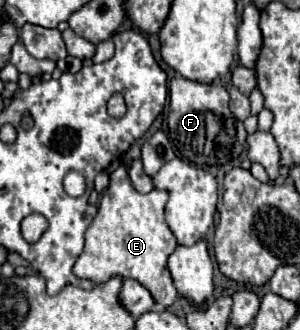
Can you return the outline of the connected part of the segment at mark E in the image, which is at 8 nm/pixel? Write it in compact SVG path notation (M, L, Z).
M120 164L110 174L110 184L102 192L98 214L86 230L86 246L74 264L74 274L78 278L88 278L94 284L106 282L112 276L134 278L150 290L158 306L170 306L178 290L168 272L166 260L178 246L174 232L168 228L164 218L164 206L168 202L168 192L152 190L148 194L136 192L128 180L124 164Z

